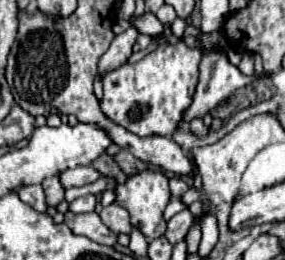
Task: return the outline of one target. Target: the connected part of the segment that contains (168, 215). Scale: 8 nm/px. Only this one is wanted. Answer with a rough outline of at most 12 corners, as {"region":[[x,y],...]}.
{"region":[[171,197],[163,217],[169,221],[185,208],[181,198]]}

